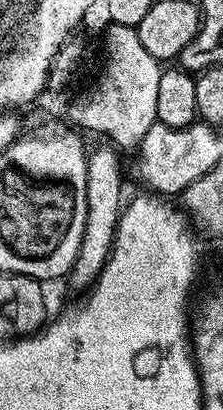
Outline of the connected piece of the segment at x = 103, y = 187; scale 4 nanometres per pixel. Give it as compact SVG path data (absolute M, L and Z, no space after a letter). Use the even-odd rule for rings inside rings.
M102 141L95 151L91 150L86 156L88 213L84 221L84 235L80 241L80 249L76 253L76 261L68 276L68 282L74 287L89 288L97 280L98 274L102 272L110 256L110 250L114 247L114 234L118 232L118 218L122 216L124 206L122 169L117 153L119 154L109 142Z

